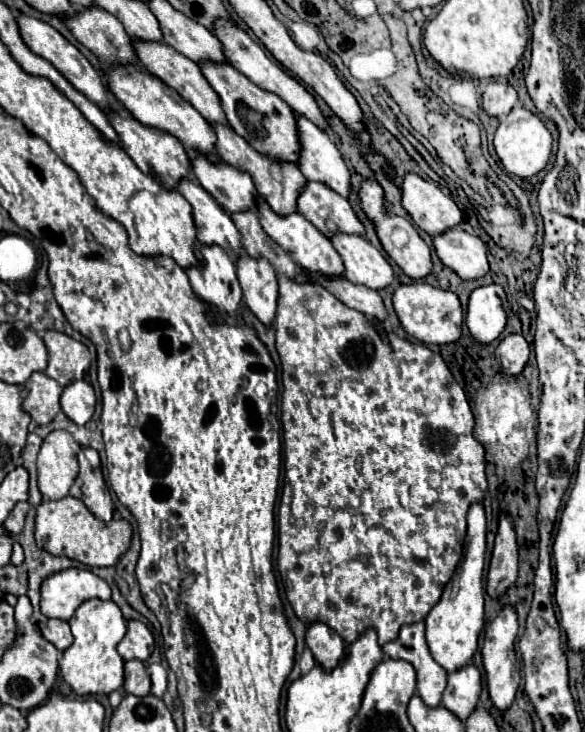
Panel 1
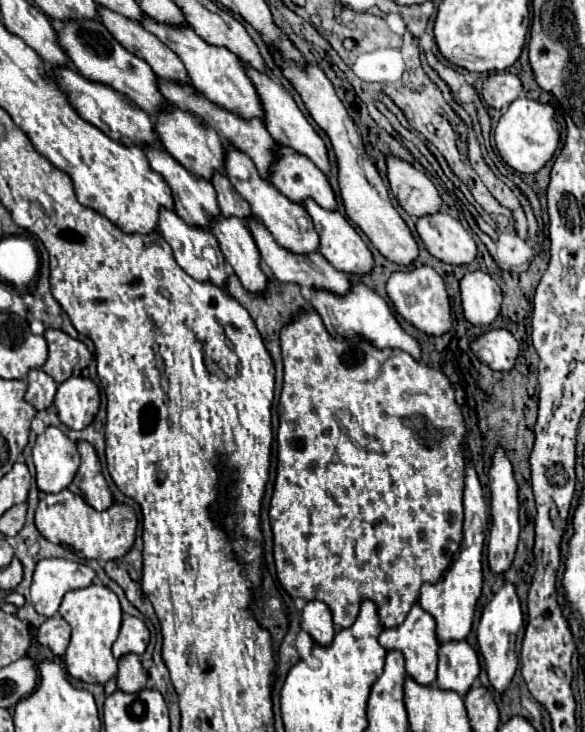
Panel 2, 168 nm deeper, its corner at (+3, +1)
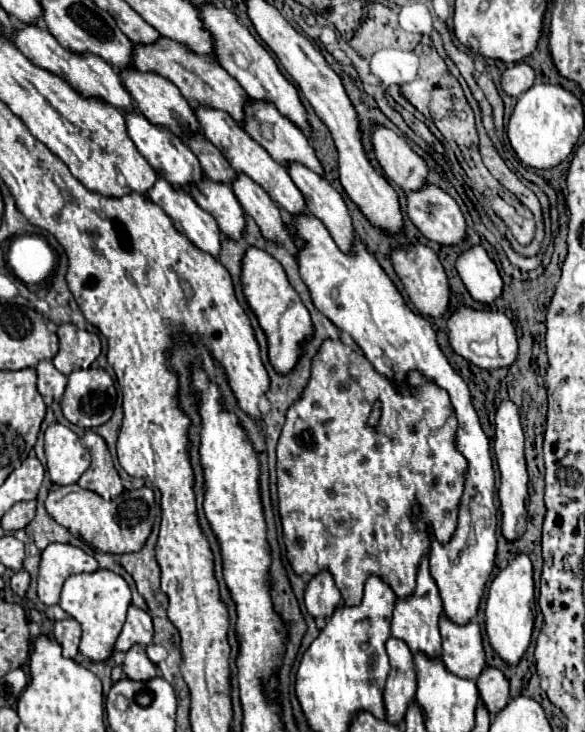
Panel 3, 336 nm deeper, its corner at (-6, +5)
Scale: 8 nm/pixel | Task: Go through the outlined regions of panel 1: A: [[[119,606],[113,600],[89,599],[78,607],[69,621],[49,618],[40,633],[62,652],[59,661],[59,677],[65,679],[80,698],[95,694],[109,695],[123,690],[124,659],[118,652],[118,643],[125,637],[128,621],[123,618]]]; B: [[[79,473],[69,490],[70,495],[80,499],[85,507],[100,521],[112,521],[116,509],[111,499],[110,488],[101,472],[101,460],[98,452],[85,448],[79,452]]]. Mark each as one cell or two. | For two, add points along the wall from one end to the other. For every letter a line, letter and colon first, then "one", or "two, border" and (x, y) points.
A: two, border (68, 621), (73, 640), (63, 652)
B: one

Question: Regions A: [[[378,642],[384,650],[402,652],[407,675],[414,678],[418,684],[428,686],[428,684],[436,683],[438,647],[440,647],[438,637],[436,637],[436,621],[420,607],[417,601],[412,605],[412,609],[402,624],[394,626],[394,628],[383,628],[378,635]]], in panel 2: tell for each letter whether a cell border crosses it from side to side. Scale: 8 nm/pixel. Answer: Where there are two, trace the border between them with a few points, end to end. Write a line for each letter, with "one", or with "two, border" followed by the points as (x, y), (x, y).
A: one

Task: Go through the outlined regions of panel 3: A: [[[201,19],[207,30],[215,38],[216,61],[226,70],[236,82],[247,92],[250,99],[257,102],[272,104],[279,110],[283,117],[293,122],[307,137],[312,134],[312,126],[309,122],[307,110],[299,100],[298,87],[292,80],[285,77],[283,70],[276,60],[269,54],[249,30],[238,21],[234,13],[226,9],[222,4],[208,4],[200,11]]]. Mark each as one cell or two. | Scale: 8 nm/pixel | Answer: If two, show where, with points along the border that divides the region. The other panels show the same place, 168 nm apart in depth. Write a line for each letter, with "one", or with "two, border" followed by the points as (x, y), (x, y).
A: one

